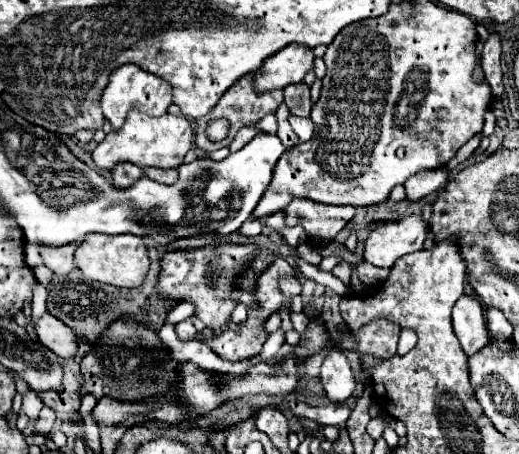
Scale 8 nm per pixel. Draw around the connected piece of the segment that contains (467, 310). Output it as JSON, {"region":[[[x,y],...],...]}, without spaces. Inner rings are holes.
{"region":[[[462,295],[456,301],[452,311],[452,327],[466,355],[474,355],[490,341],[486,309],[474,295]]]}

